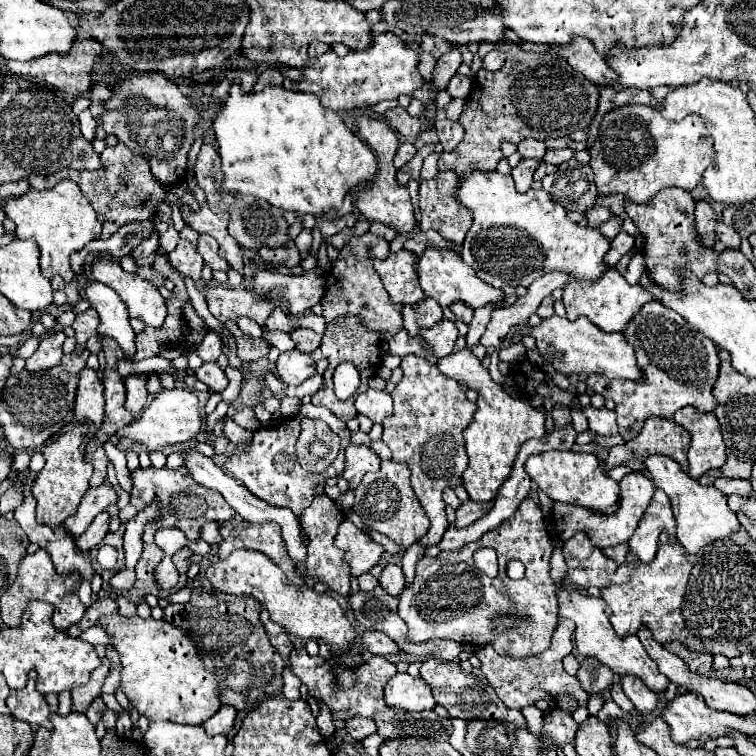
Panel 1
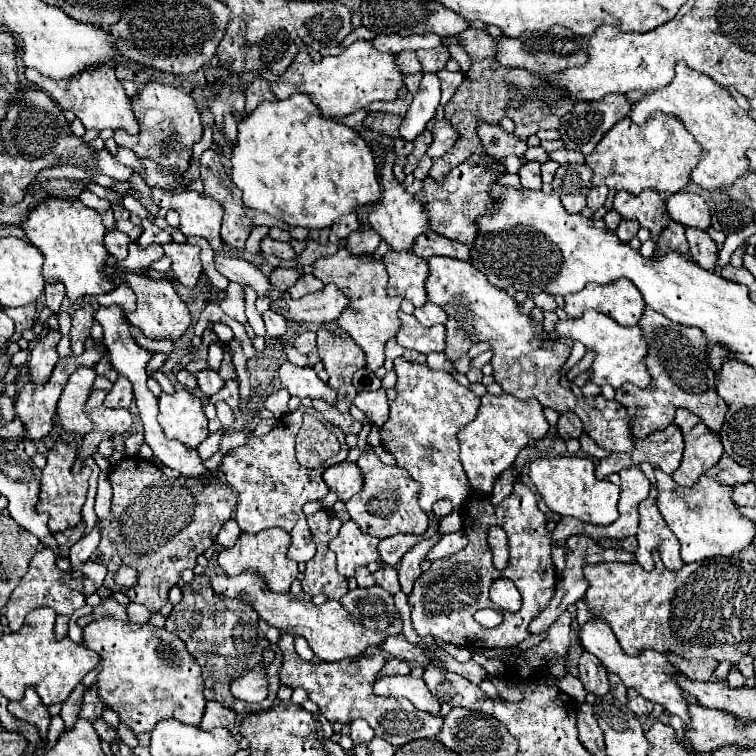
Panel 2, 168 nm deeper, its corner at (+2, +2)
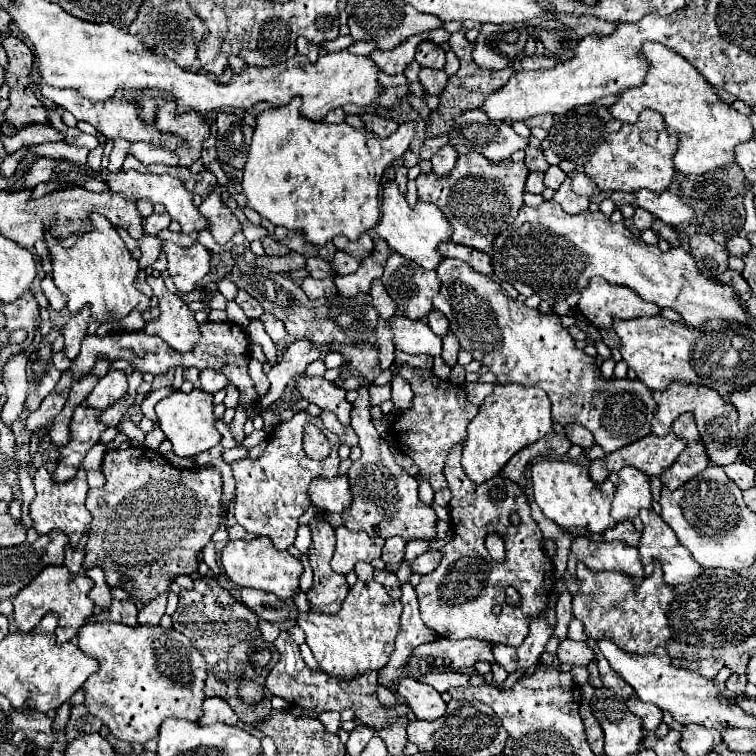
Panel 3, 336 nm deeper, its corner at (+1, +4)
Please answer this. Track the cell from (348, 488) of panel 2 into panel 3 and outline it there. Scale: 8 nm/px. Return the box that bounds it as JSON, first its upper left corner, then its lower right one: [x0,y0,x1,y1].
[309,475,353,513]

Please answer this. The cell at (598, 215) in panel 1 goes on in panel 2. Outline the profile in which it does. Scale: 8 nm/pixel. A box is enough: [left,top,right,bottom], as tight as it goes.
[588,185,608,209]

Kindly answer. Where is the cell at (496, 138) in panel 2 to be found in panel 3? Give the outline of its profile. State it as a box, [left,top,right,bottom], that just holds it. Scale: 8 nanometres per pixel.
[449,109,529,161]

